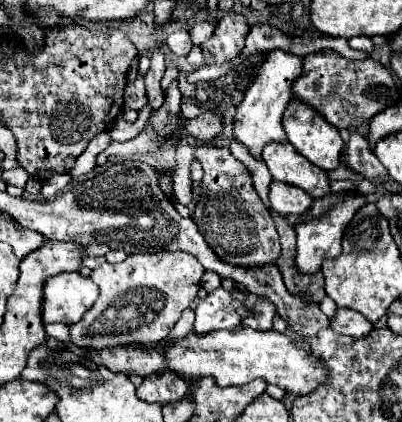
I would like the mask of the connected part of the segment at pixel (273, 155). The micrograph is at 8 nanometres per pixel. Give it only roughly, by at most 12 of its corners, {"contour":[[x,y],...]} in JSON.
{"contour":[[267,143],[261,153],[275,181],[329,193],[323,169],[291,143]]}

